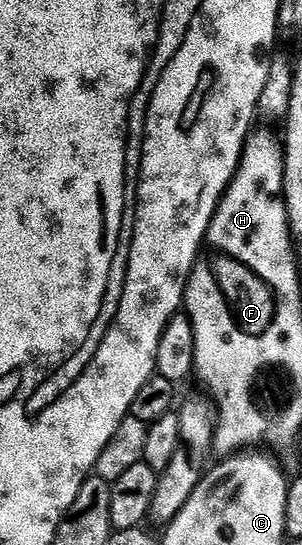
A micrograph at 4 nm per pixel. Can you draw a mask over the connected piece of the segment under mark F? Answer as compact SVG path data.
M219 247L210 248L201 257L198 266L215 279L215 287L219 288L227 315L230 316L231 328L239 332L245 341L265 338L278 315L276 290L268 286L256 270L238 258L232 258L232 254L225 253Z

